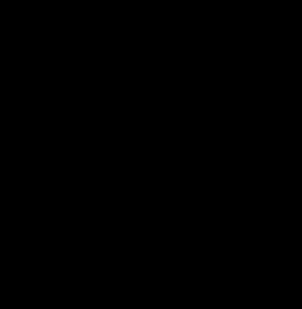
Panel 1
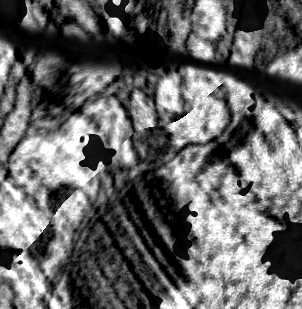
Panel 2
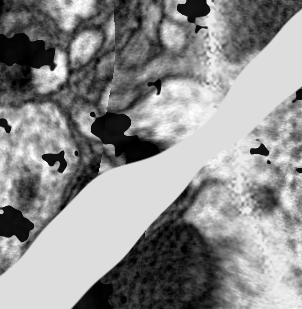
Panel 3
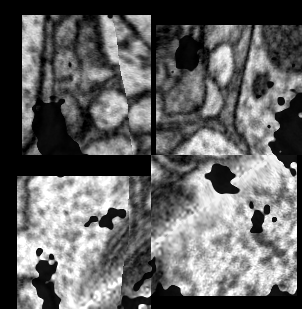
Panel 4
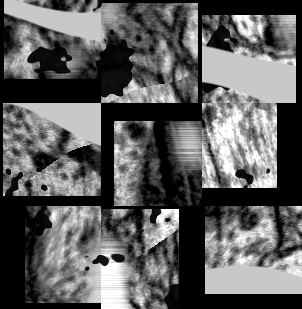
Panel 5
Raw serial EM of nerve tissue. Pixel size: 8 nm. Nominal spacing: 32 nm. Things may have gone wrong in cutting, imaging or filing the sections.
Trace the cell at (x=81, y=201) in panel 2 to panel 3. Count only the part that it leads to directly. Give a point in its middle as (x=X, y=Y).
(x=16, y=192)

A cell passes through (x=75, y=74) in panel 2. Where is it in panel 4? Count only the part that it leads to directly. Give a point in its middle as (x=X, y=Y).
(x=110, y=108)

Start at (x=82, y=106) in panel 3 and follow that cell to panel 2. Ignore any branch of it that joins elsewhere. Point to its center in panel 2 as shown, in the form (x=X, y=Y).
(x=143, y=113)

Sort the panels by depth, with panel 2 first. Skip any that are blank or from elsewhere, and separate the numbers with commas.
2, 3, 5, 4

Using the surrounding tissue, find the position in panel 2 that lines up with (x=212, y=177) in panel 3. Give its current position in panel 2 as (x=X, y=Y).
(x=194, y=142)

